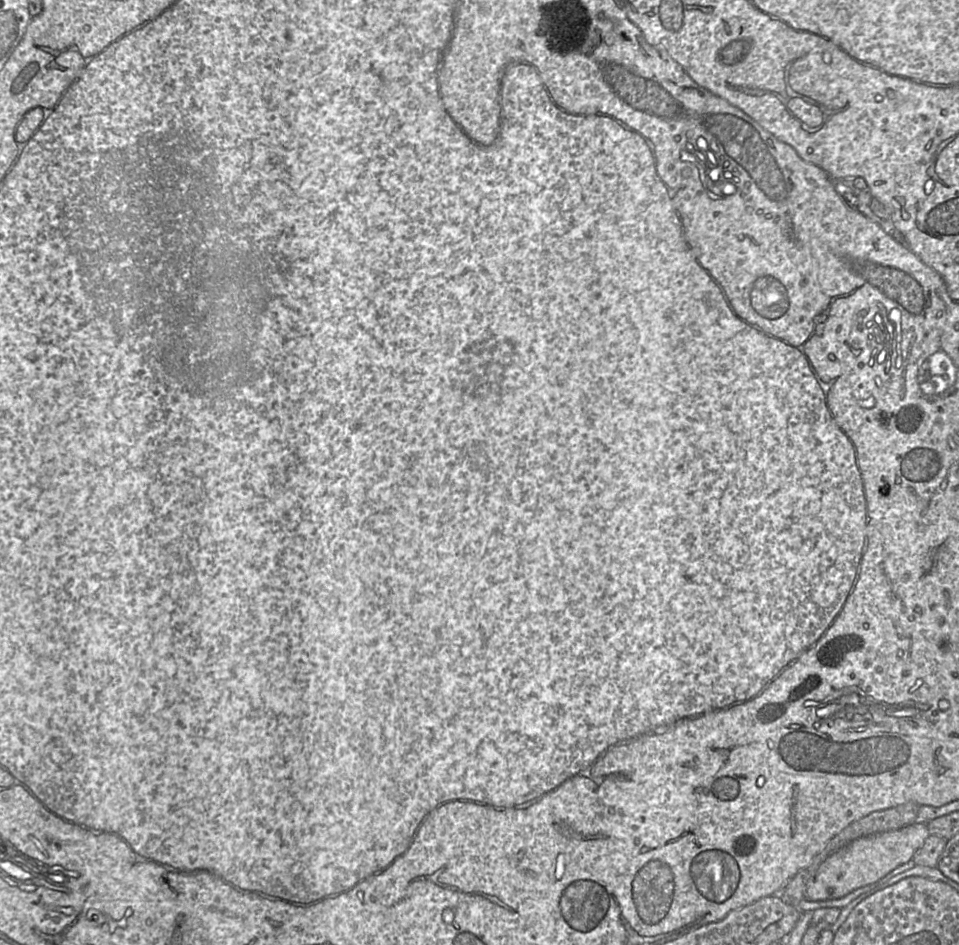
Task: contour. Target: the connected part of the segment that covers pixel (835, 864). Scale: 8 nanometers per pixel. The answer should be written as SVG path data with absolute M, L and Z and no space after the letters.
M927 824L905 827L859 837L823 861L806 883L806 898L812 901L841 898L853 890L877 882L893 869L907 863L930 835Z

